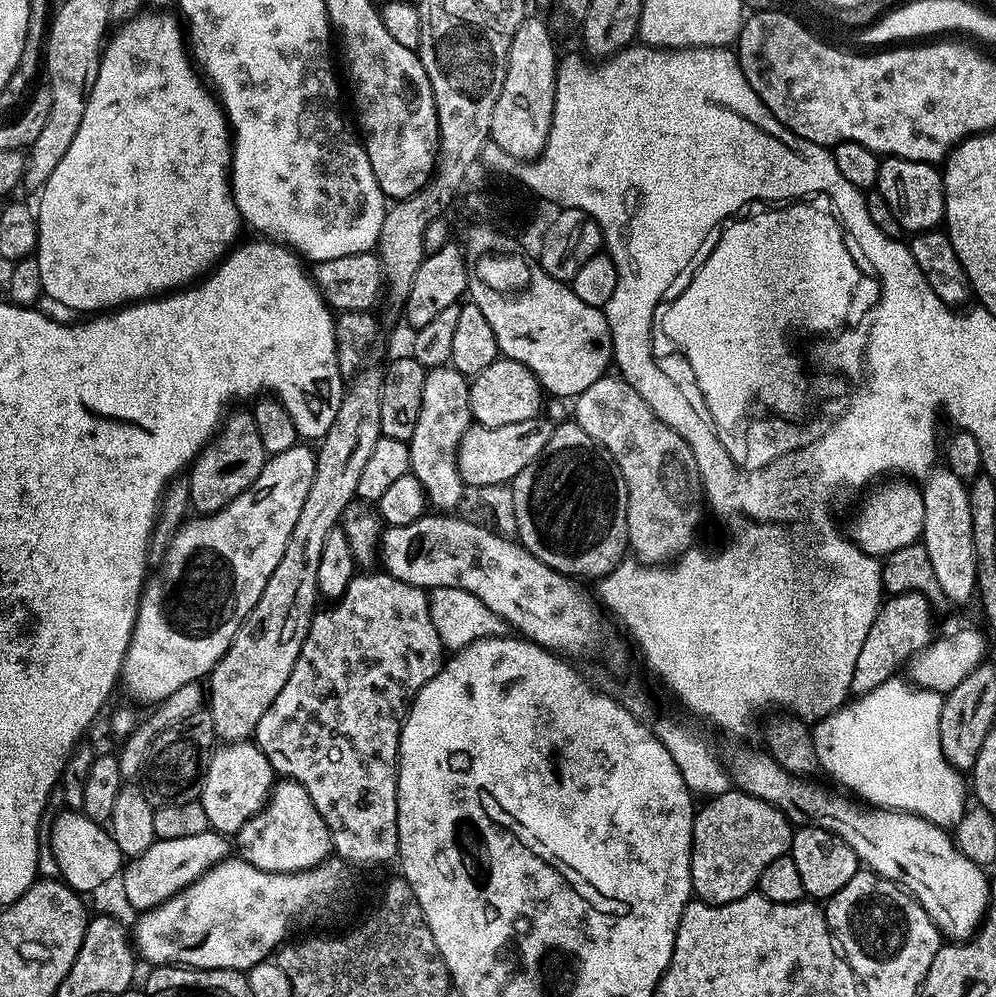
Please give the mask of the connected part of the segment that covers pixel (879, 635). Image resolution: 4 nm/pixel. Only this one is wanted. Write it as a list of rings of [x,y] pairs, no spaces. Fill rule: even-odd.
[[[921,592],[889,595],[881,603],[878,614],[866,634],[866,642],[862,642],[862,650],[858,650],[851,691],[856,694],[873,692],[878,686],[882,686],[882,682],[897,675],[896,664],[903,665],[916,651],[931,644],[934,639],[932,612],[934,612],[933,604]]]

